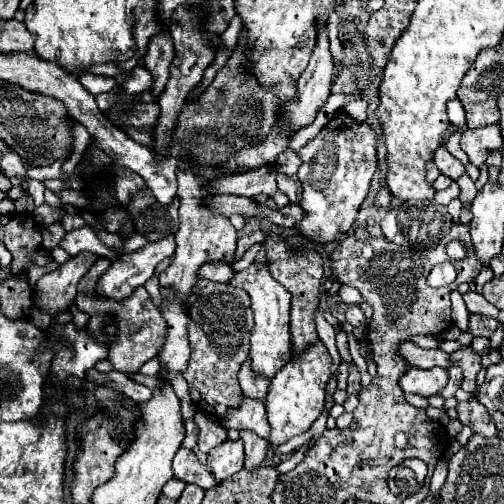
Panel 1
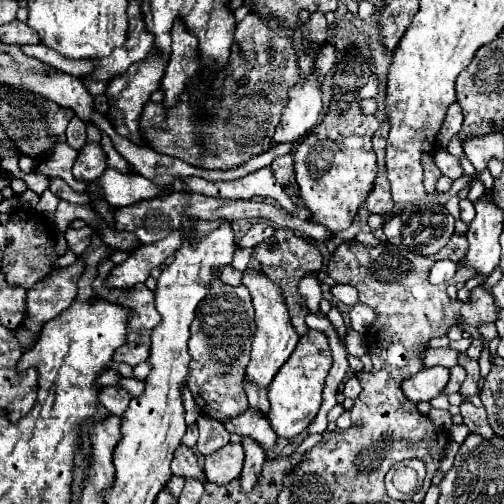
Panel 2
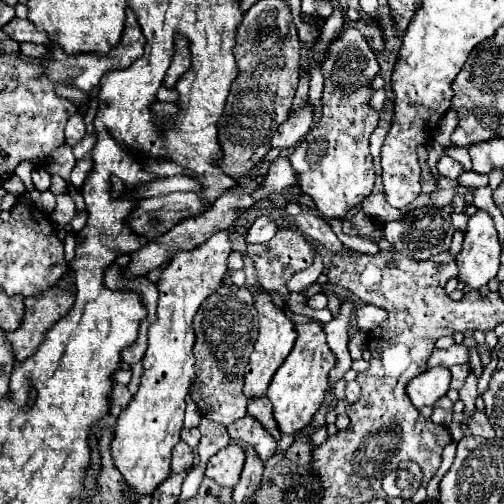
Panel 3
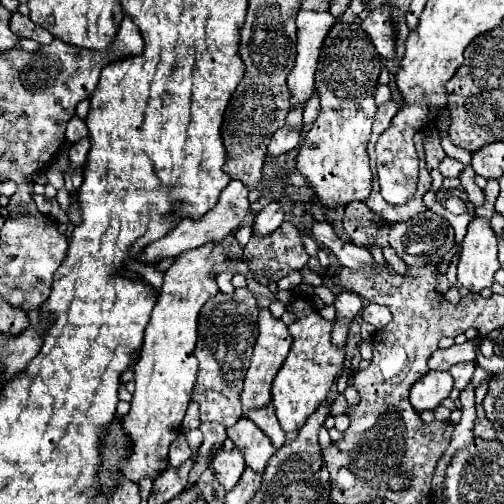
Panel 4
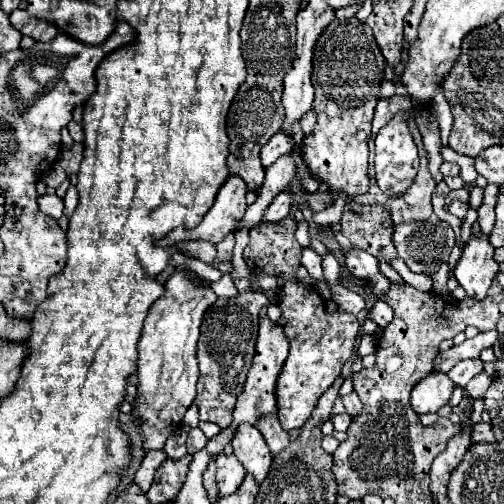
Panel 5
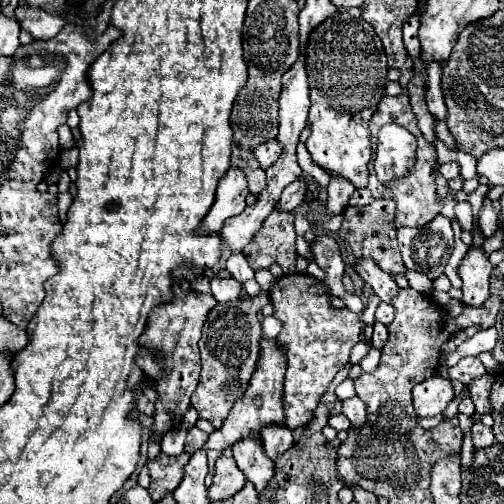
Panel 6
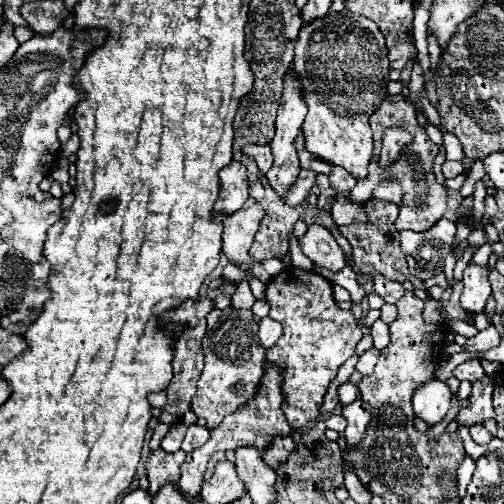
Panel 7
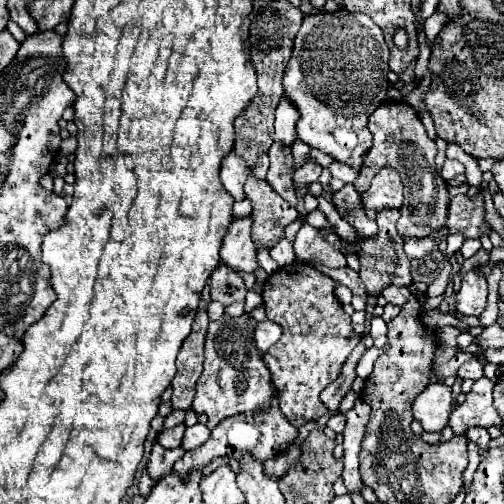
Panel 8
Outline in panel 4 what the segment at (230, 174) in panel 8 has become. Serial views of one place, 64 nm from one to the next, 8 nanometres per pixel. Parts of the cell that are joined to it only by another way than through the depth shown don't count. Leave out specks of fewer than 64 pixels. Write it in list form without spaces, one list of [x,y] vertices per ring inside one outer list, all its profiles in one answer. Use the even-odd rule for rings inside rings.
[[[232,180],[228,184],[228,188],[224,188],[224,192],[220,194],[218,204],[210,212],[206,212],[200,220],[188,220],[188,218],[180,220],[180,224],[176,228],[172,228],[172,232],[168,232],[168,236],[162,236],[160,240],[148,244],[144,248],[144,252],[140,254],[138,262],[142,262],[142,264],[156,264],[160,260],[174,258],[174,256],[178,256],[184,250],[198,248],[198,246],[202,246],[202,244],[206,244],[210,240],[220,242],[220,240],[224,240],[232,230],[236,230],[244,222],[248,210],[250,210],[250,202],[248,202],[248,190],[246,190],[246,186],[240,180]]]

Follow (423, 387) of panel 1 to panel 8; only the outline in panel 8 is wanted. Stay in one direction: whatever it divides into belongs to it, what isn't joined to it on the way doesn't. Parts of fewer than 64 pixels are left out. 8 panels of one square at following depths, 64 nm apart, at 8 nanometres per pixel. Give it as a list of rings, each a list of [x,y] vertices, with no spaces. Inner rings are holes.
[[[442,382],[428,384],[426,390],[420,392],[412,402],[414,418],[422,422],[426,432],[440,432],[448,424],[450,410],[452,410],[452,392]]]

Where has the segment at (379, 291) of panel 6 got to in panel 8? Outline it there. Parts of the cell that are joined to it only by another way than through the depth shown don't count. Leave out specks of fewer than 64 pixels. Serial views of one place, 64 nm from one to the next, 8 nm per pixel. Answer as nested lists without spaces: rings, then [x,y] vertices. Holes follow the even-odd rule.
[[[388,286],[388,288],[382,288],[380,294],[386,298],[386,302],[396,304],[396,306],[402,306],[406,300],[414,298],[414,296],[410,294],[410,290],[404,288],[404,286]]]

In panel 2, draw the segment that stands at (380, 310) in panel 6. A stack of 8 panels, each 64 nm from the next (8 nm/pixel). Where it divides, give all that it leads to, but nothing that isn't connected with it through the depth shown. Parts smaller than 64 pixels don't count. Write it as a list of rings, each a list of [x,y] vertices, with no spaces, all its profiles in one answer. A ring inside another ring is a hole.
[[[358,302],[358,304],[352,306],[352,310],[350,310],[350,326],[352,326],[356,332],[360,332],[360,334],[364,334],[364,332],[372,326],[374,318],[376,318],[374,310],[372,310],[370,306],[366,306],[366,304],[360,304],[360,302]]]

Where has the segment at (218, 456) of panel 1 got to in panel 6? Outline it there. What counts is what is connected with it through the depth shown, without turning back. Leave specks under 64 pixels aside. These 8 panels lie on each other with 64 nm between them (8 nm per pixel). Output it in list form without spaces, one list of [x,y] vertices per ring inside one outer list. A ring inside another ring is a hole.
[[[220,456],[216,460],[216,474],[214,474],[214,484],[208,490],[210,502],[226,500],[234,496],[242,486],[246,484],[246,476],[240,472],[236,462],[232,458]]]

